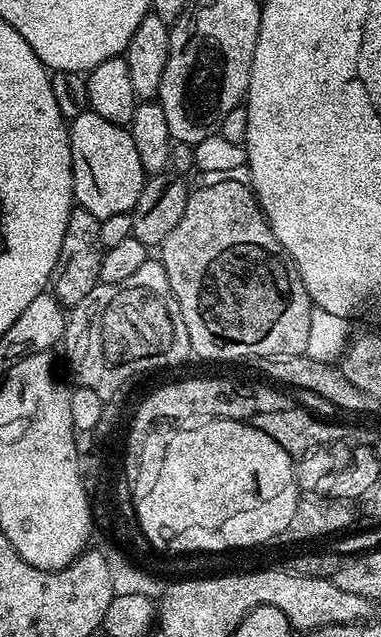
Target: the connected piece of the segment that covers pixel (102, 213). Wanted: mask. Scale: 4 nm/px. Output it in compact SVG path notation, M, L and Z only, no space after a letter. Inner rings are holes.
M87 110L75 120L69 121L70 161L72 162L72 178L74 179L74 199L77 207L88 210L97 220L112 218L112 214L133 213L136 202L146 185L148 173L140 166L140 154L136 151L136 142L132 138L129 127L108 122L108 118L100 118L100 114Z

